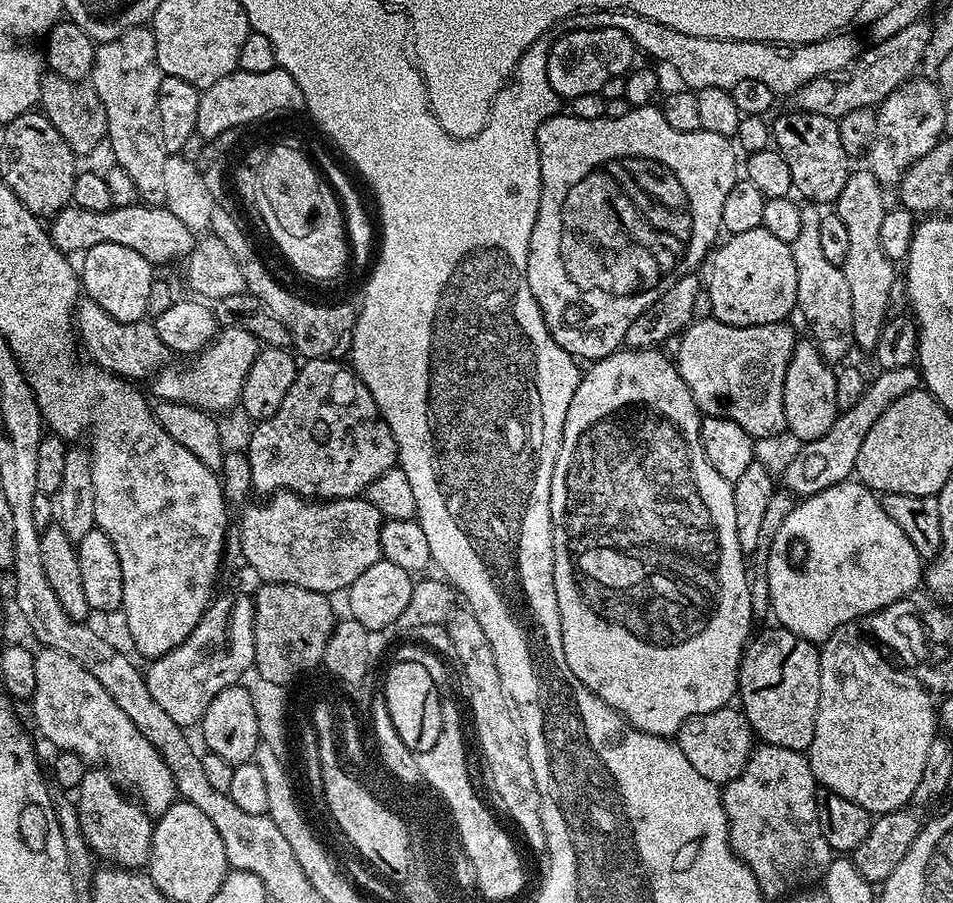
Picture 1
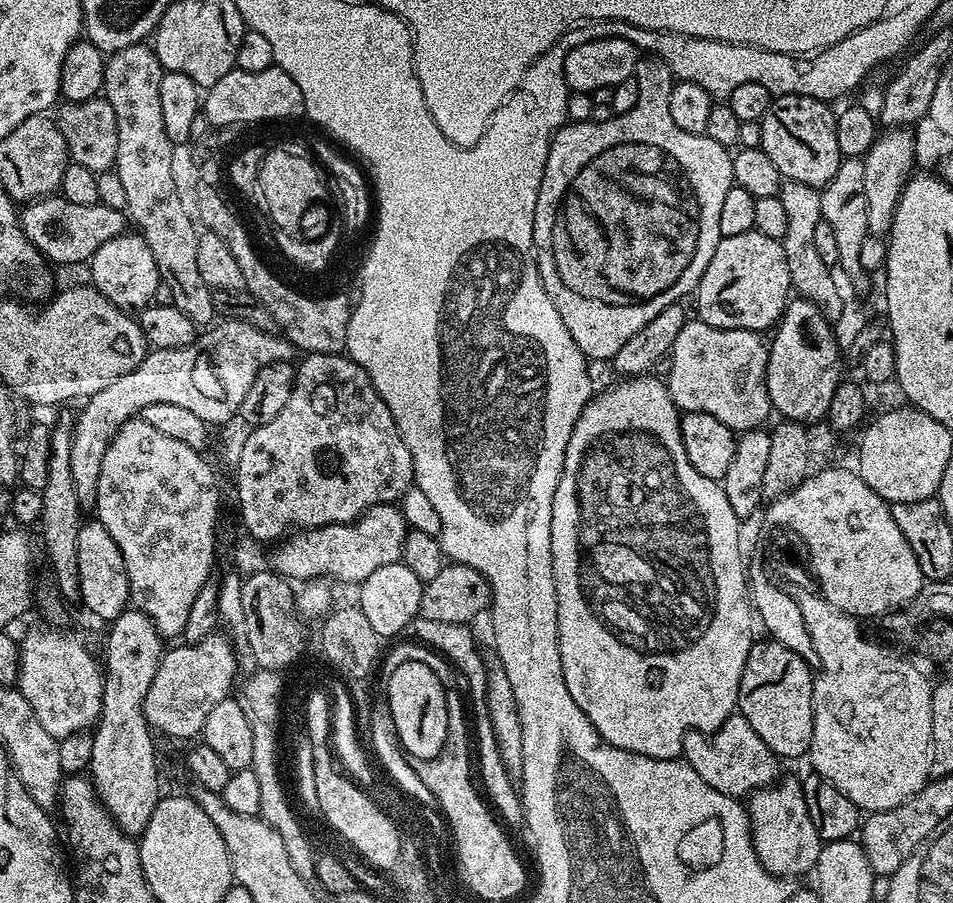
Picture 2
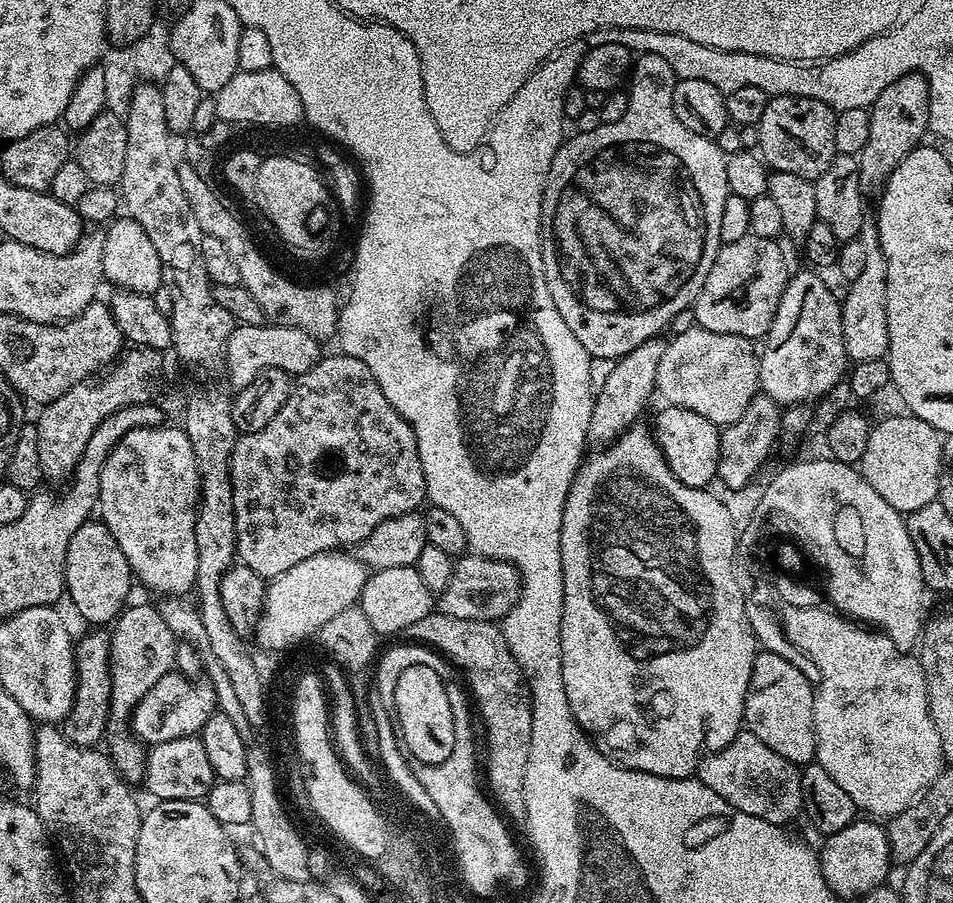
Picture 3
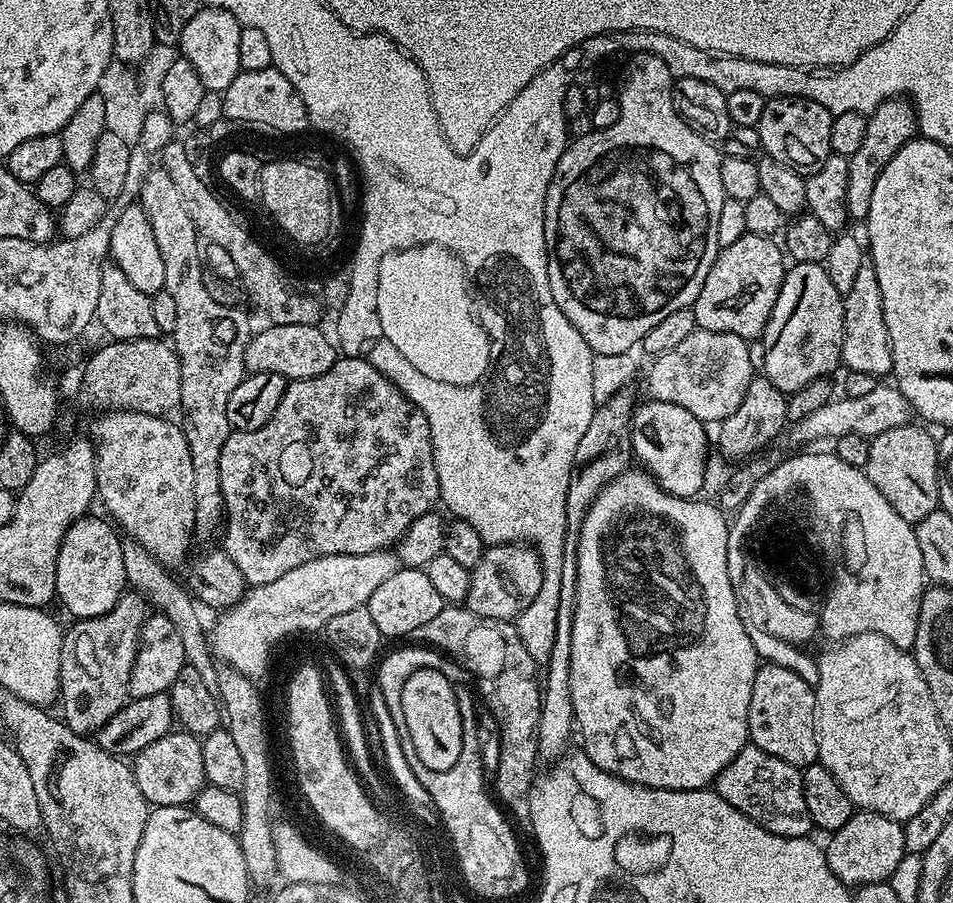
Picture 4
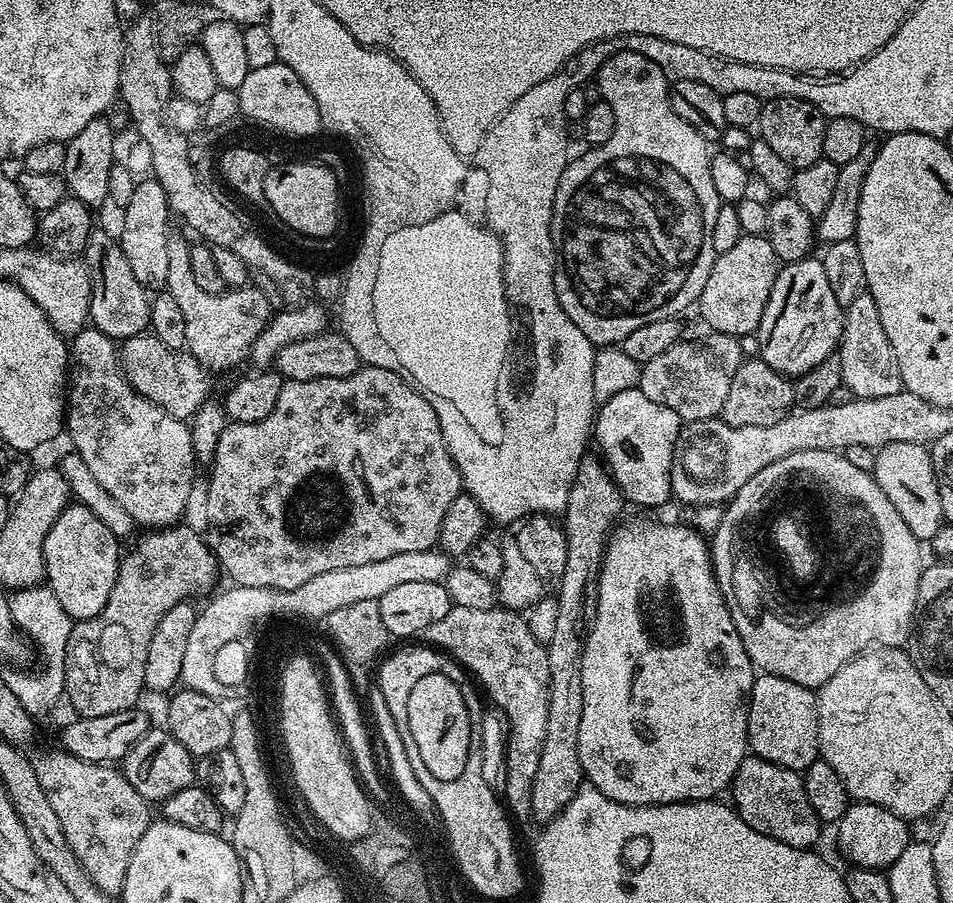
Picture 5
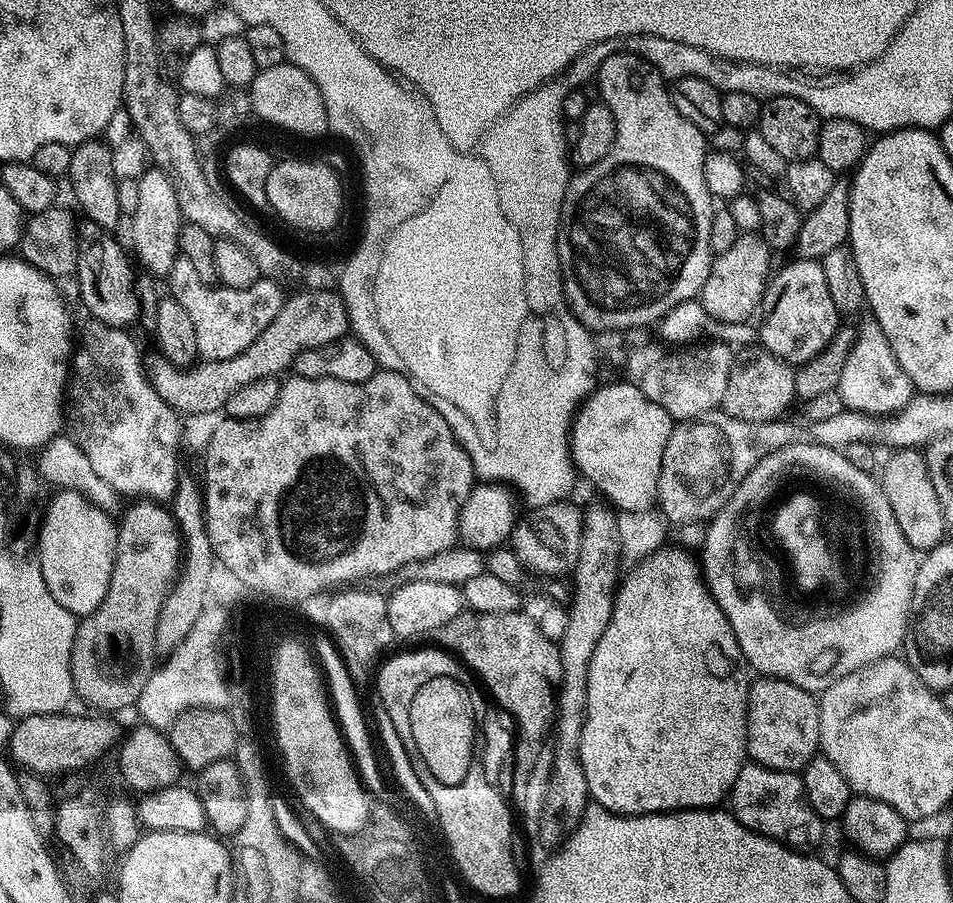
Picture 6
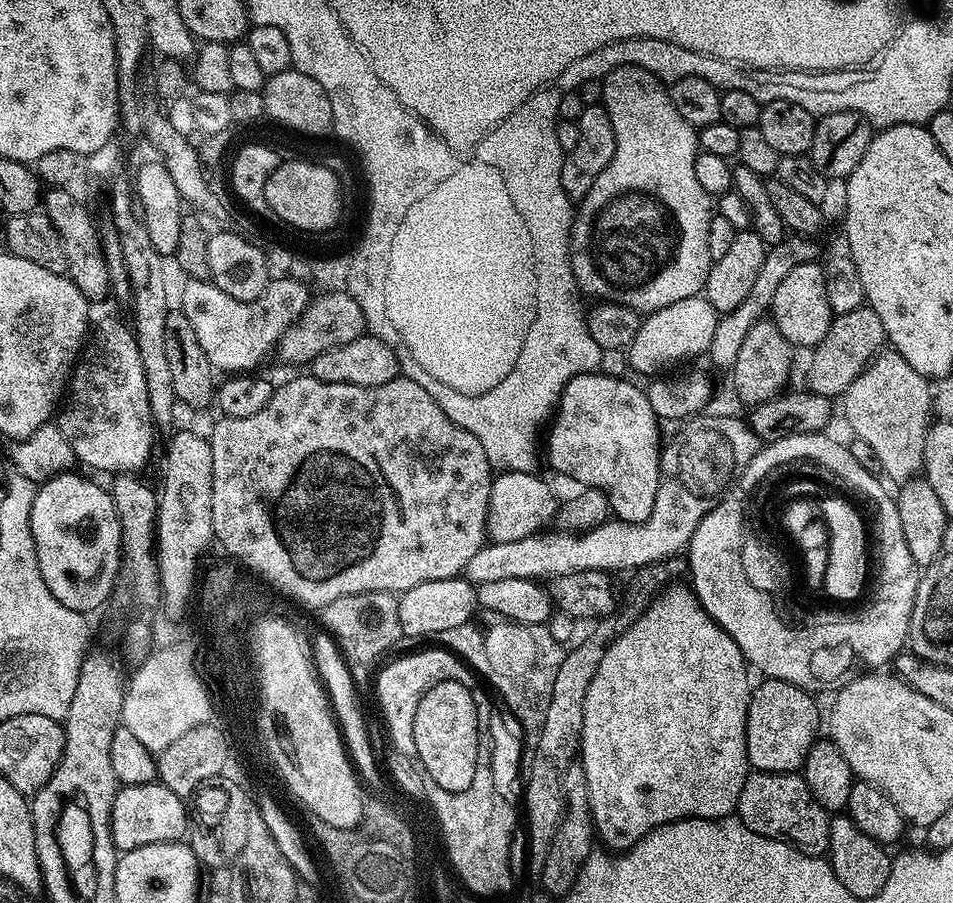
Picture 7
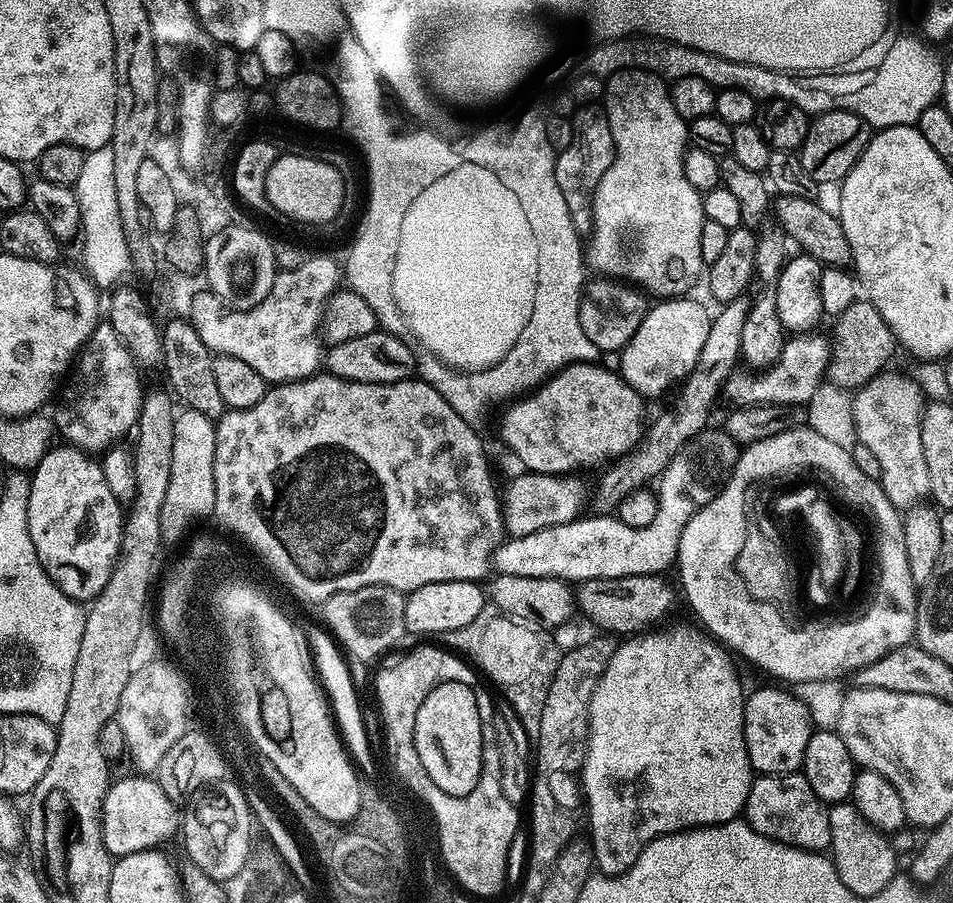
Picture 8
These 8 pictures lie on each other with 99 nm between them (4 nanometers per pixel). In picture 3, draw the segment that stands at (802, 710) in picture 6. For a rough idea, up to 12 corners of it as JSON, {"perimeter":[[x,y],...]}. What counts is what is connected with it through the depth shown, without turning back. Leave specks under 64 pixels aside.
{"perimeter":[[757,651],[743,727],[797,766],[816,758],[813,681]]}

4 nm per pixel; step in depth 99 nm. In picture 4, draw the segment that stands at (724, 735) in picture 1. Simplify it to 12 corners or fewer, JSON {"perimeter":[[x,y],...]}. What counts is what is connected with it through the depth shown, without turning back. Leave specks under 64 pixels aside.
{"perimeter":[[746,746],[714,791],[770,834],[807,837],[801,769]]}

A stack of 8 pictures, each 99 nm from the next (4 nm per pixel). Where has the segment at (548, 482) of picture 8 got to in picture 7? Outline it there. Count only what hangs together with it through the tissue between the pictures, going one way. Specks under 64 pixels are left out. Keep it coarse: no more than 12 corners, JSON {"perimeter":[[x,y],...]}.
{"perimeter":[[501,471],[486,536],[518,542],[555,521],[558,499],[536,472]]}

